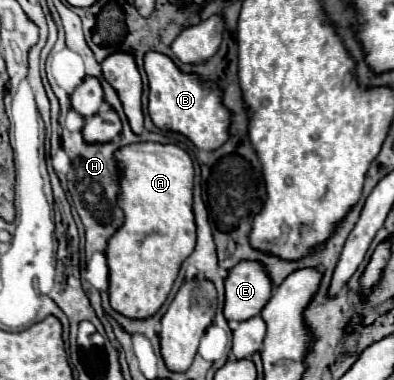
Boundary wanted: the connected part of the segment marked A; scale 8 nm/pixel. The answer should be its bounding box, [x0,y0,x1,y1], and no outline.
[107,143,195,319]

